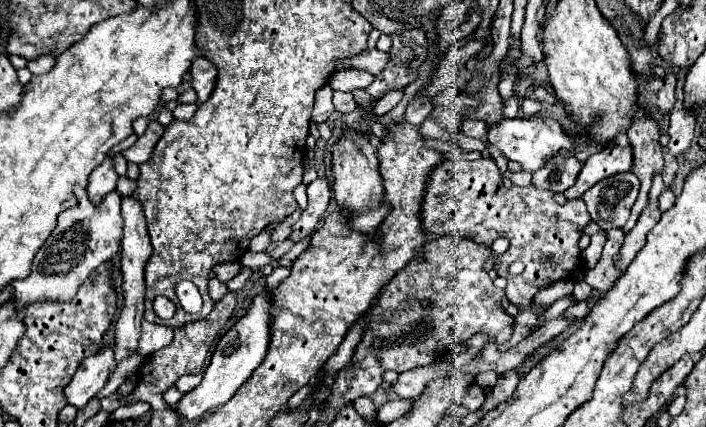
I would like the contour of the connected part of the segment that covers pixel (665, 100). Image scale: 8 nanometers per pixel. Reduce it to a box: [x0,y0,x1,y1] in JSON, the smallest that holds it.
[656,75,676,115]

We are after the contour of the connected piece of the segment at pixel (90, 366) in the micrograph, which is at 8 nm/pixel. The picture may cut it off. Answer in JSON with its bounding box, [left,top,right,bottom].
[64,347,118,409]

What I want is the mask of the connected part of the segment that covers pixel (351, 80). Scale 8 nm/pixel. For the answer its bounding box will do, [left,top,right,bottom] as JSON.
[330,71,372,91]

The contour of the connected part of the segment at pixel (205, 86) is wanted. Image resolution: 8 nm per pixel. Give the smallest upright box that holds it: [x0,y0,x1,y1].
[190,57,216,103]

